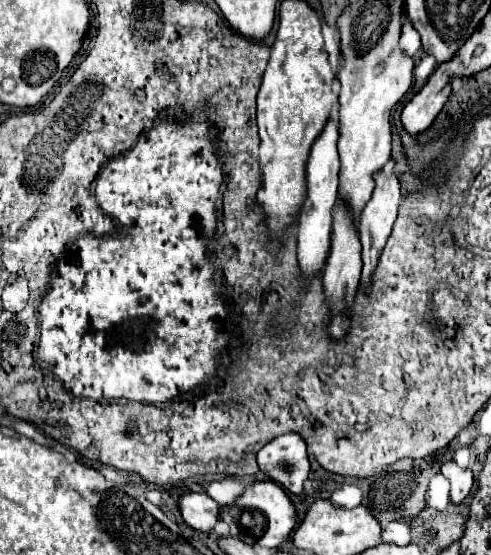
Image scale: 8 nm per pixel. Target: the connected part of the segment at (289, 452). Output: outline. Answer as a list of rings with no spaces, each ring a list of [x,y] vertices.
[[[298,431],[274,437],[258,451],[260,471],[288,493],[300,495],[310,473],[306,441]]]

